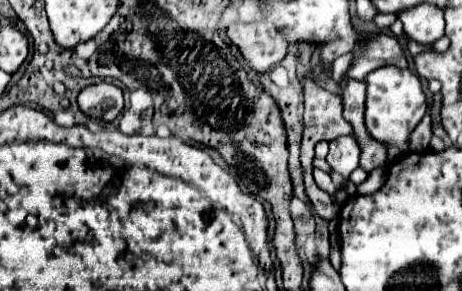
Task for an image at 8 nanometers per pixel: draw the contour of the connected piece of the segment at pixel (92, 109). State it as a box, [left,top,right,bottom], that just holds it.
[78,83,124,121]

